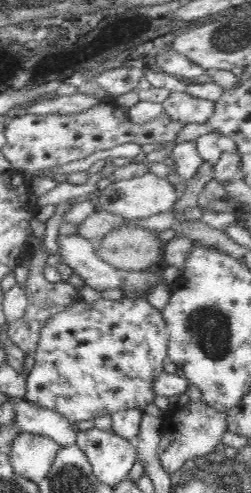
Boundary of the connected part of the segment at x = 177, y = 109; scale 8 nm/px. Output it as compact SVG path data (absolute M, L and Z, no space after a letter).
M182 89L169 91L168 99L163 103L163 109L172 120L186 124L190 122L206 123L214 112L215 102L195 98Z

